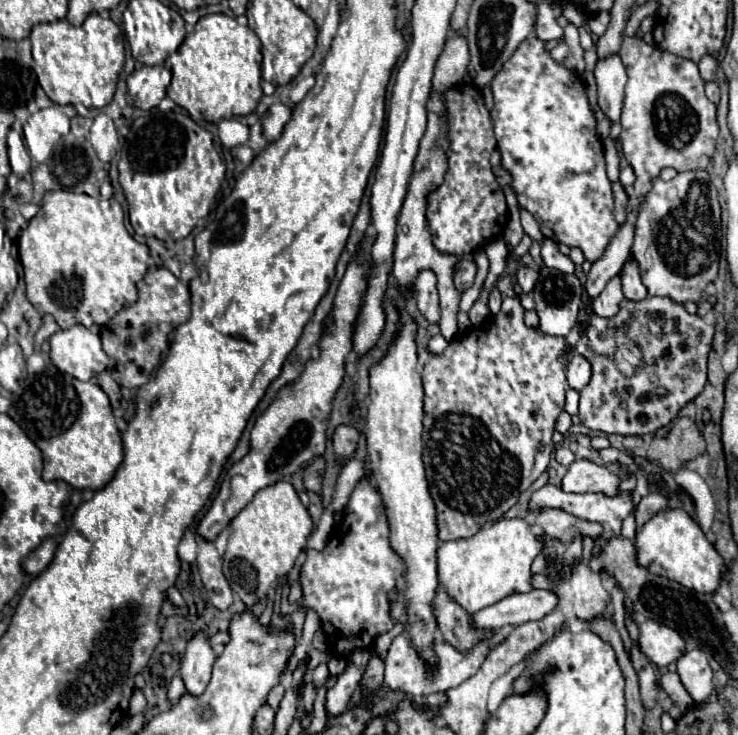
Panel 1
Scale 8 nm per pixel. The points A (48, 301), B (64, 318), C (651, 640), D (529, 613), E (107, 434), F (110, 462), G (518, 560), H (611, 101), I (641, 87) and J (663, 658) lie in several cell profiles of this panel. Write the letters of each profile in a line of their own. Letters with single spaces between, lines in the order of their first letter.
A B
C J
D
E F
G
H
I

